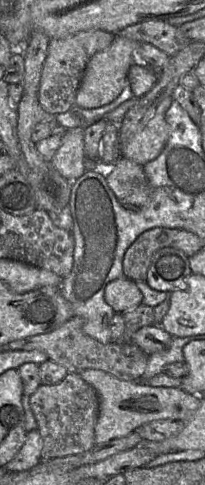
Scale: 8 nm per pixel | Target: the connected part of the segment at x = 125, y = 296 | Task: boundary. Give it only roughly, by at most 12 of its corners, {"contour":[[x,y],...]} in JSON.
{"contour":[[122,277],[106,286],[104,298],[116,313],[142,304],[135,281]]}

